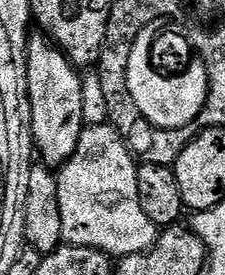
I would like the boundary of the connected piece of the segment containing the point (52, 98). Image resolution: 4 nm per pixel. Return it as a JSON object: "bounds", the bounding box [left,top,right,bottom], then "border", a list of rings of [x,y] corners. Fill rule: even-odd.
{"bounds":[27,32,83,168],"border":[[[35,32],[27,39],[27,99],[31,105],[29,135],[42,165],[62,168],[77,152],[83,131],[80,71],[61,53],[59,47],[42,33]],[[39,149],[39,152],[38,152]]]}

